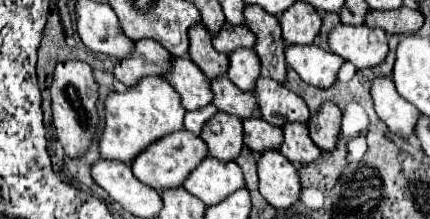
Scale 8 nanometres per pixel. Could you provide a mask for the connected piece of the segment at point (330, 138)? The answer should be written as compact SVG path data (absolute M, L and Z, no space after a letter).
M324 103L316 117L308 121L310 137L322 151L332 151L342 133L342 109L334 103Z

